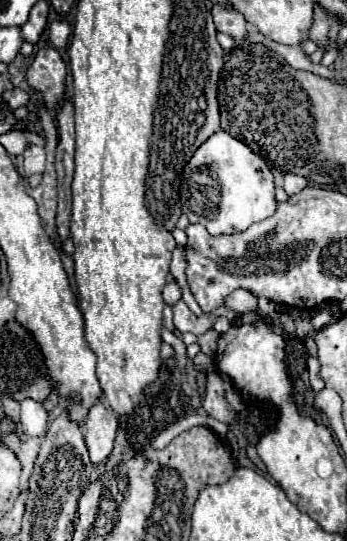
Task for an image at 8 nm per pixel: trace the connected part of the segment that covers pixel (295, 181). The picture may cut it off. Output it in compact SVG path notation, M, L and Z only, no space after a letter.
M287 173L285 175L285 183L283 183L283 189L287 195L295 195L299 193L301 189L307 187L307 179L301 177L301 175L293 175L293 173Z

